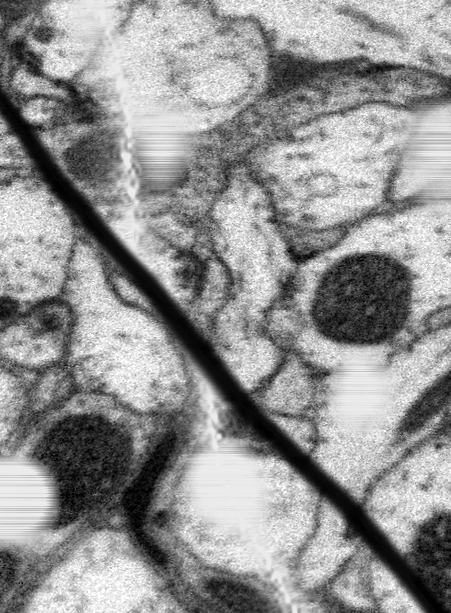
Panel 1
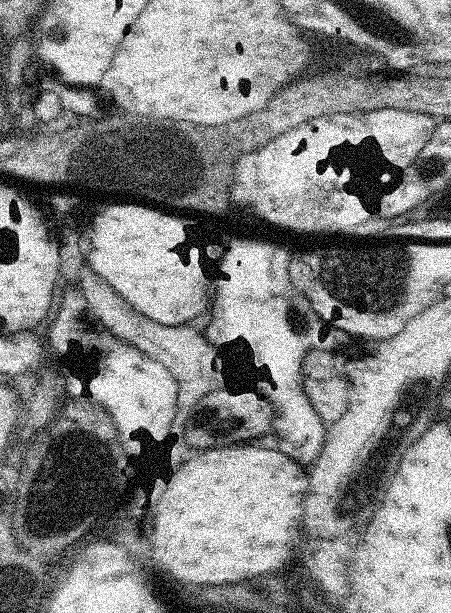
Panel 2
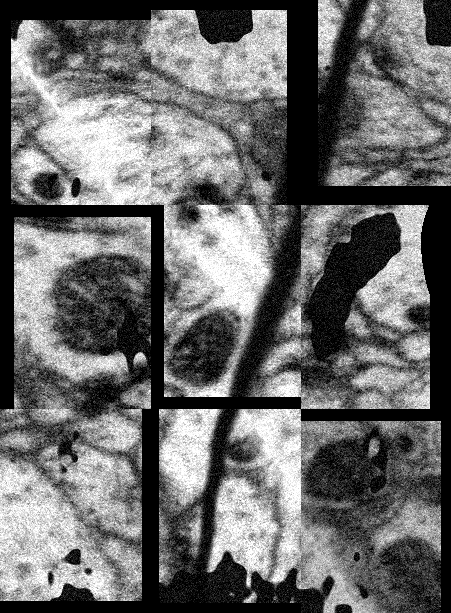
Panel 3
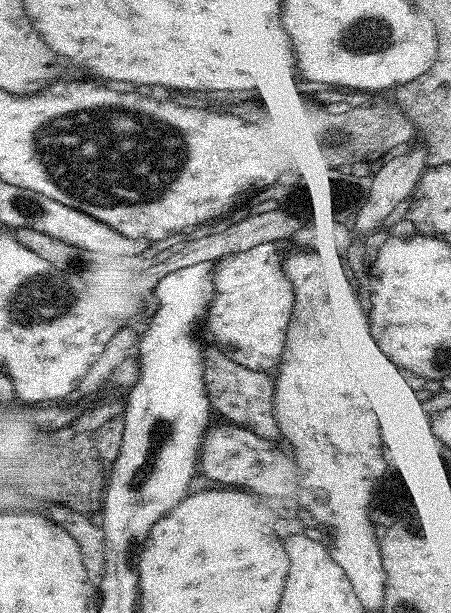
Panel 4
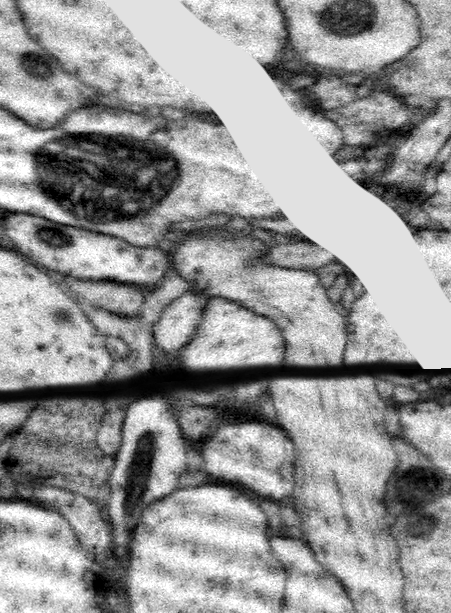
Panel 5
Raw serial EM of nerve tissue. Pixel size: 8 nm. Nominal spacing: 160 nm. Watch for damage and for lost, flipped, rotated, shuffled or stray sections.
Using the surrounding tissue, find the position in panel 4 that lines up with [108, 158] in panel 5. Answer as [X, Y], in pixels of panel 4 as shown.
[101, 139]

